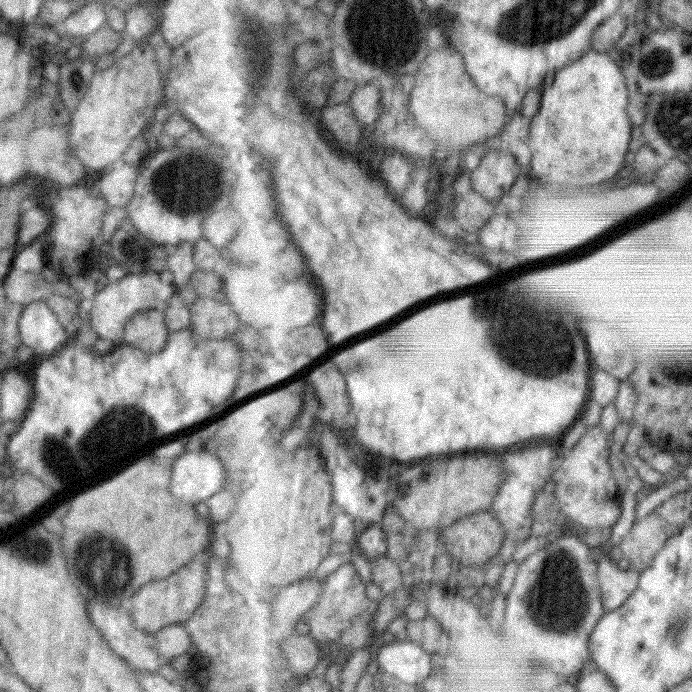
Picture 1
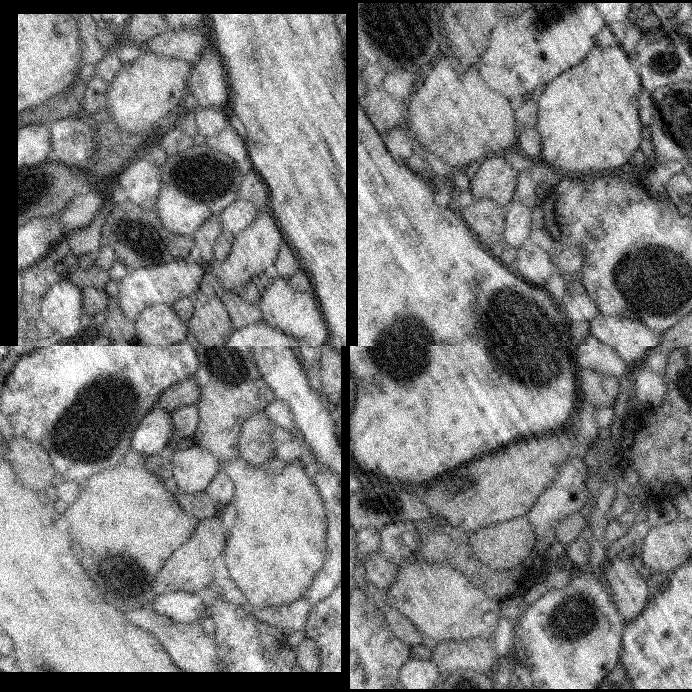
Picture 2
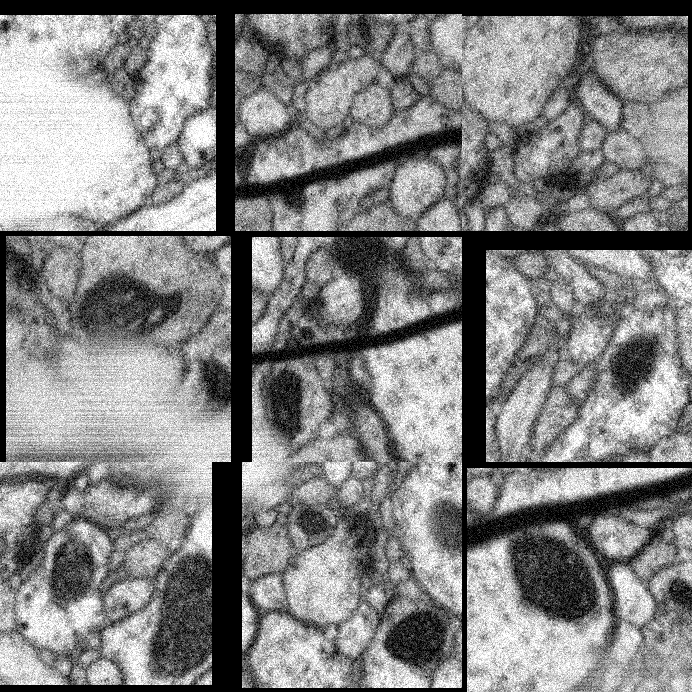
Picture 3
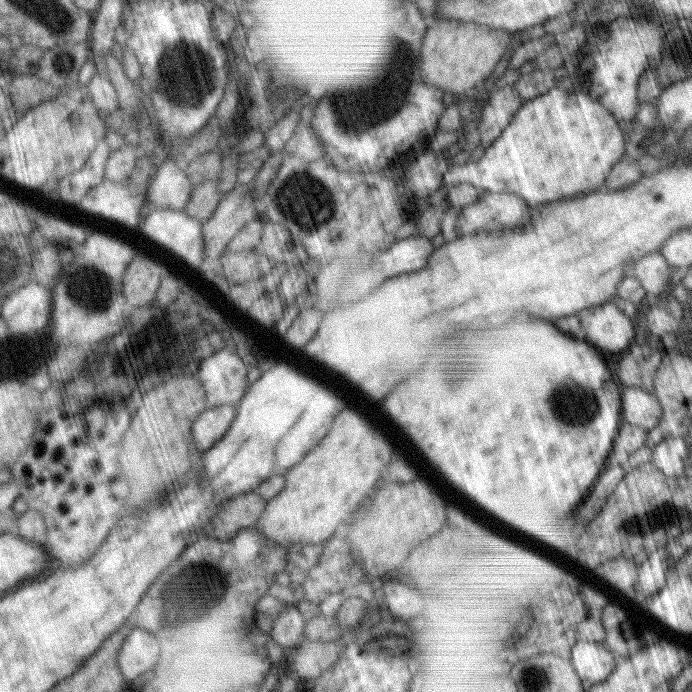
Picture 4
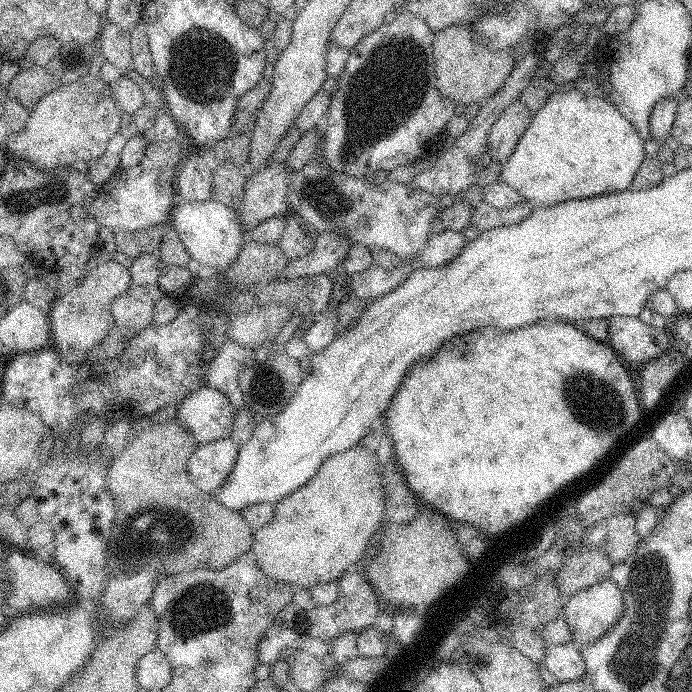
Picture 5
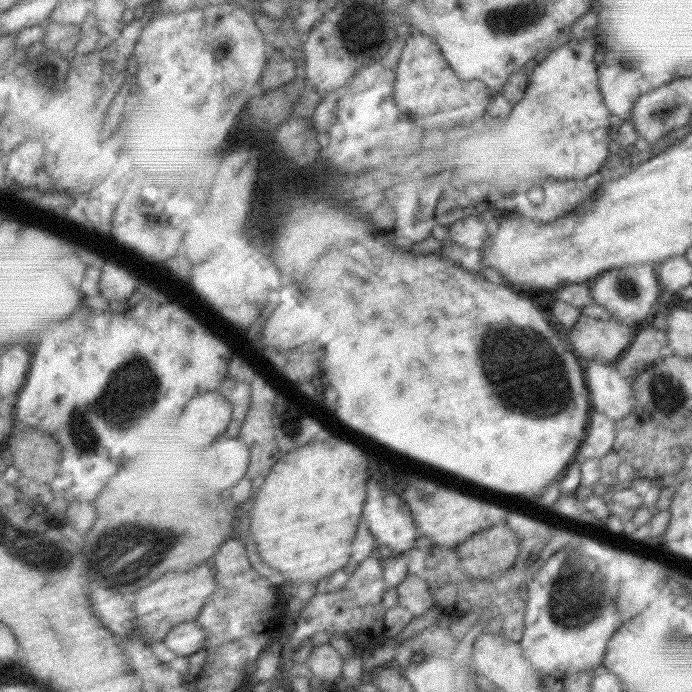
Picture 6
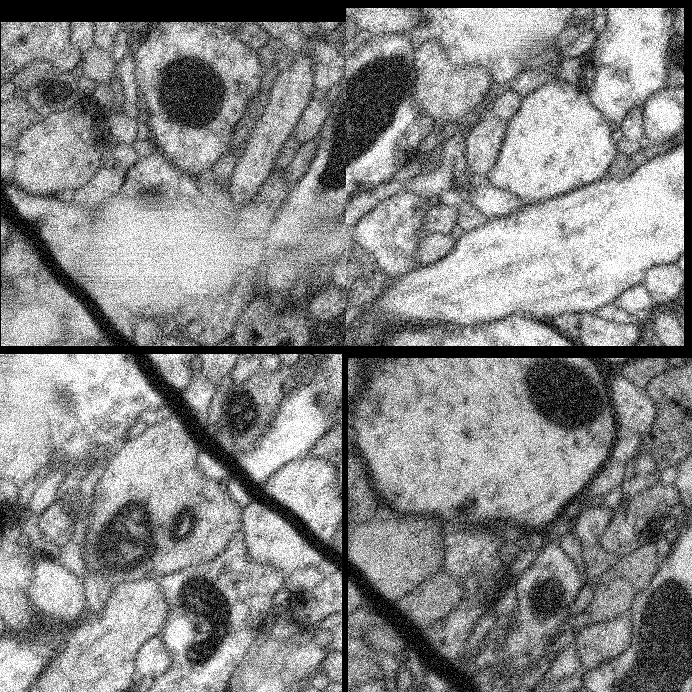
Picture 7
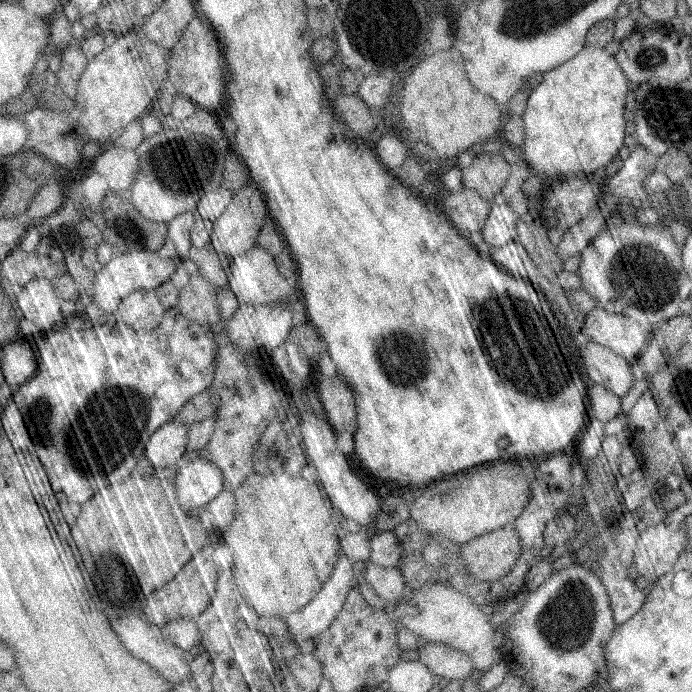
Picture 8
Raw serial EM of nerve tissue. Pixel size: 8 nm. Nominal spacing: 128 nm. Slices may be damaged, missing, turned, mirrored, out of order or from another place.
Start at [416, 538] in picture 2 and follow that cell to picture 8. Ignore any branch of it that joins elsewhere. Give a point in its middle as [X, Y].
[387, 548]

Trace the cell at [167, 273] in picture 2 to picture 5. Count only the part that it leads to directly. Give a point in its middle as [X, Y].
[82, 318]

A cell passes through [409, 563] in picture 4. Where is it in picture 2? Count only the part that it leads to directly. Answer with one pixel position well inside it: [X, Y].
[504, 546]

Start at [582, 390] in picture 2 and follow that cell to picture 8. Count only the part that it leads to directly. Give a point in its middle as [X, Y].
[603, 405]

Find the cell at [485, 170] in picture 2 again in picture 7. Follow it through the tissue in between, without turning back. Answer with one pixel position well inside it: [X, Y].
[484, 142]

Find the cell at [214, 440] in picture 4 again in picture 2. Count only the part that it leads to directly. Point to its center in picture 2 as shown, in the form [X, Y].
[196, 468]

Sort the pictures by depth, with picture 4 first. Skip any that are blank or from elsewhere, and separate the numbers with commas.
4, 5, 7, 3, 6, 1, 8, 2

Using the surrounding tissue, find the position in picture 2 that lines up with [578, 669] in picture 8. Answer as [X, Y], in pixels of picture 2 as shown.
[581, 666]

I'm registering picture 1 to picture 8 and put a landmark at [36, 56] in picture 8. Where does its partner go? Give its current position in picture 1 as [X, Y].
[41, 74]

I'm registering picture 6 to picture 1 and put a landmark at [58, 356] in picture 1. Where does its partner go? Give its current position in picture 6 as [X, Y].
[72, 318]

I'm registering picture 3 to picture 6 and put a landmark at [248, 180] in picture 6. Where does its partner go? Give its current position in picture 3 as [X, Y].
[528, 429]

